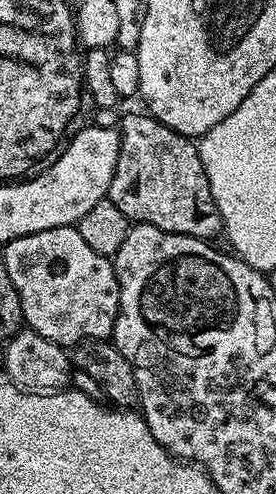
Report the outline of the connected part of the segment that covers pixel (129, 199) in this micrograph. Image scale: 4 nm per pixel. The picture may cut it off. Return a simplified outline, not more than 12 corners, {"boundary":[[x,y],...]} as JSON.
{"boundary":[[148,112],[119,124],[108,200],[130,222],[222,232],[198,142]]}

